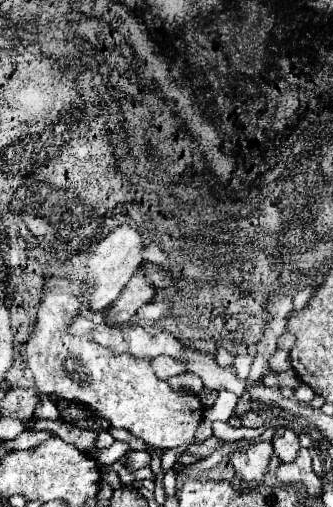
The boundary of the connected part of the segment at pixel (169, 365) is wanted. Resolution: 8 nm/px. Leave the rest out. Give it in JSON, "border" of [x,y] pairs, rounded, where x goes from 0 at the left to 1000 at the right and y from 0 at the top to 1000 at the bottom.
{"border":[[[474,702],[474,706],[456,710],[456,718],[462,718],[462,730],[474,734],[480,750],[505,750],[523,738],[559,734],[559,714],[511,706],[511,702]]]}

